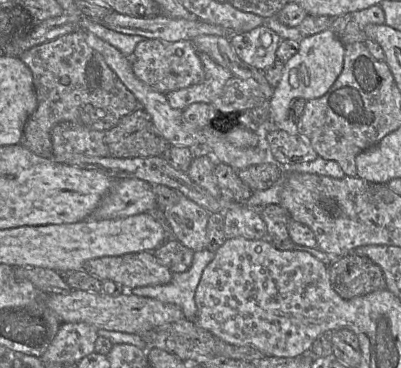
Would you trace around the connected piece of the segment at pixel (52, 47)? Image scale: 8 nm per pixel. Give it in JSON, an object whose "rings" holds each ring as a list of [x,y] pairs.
{"rings":[[[82,31],[34,46],[19,58],[32,73],[37,99],[37,108],[25,123],[20,144],[38,156],[52,158],[51,131],[59,123],[71,122],[91,130],[108,131],[139,106],[102,55],[88,46]]]}

